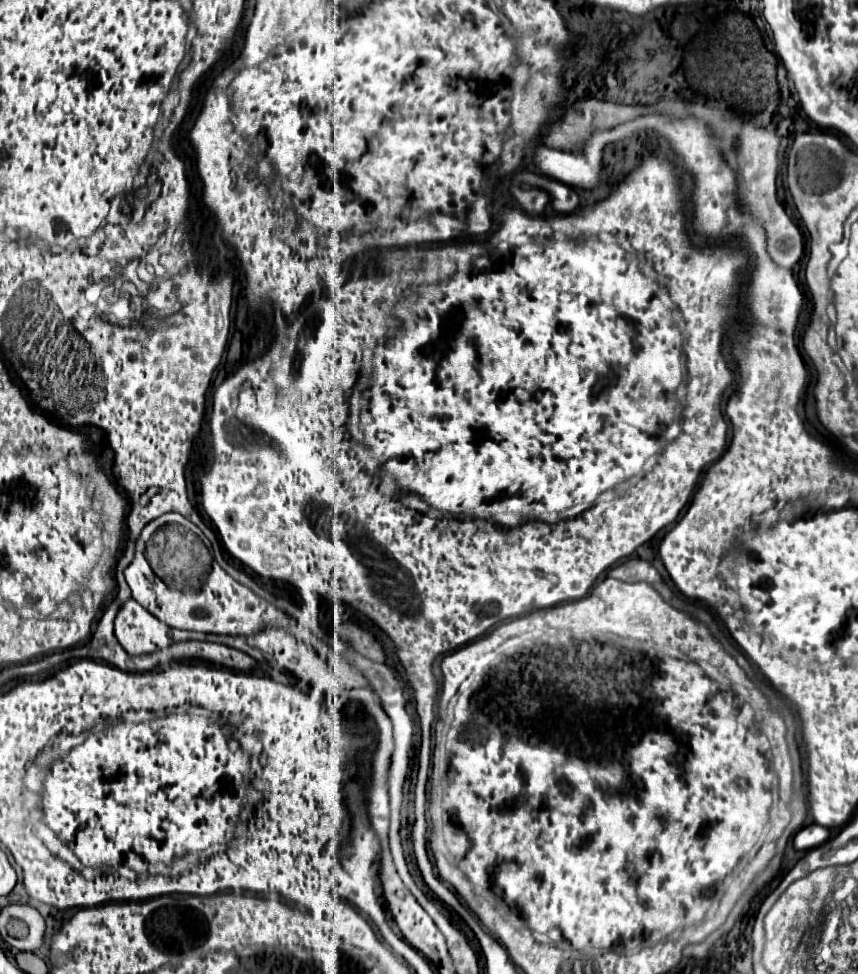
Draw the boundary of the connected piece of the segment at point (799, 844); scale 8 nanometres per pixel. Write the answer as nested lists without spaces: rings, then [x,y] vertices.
[[[813,823],[813,825],[807,825],[801,831],[797,831],[793,843],[795,843],[795,849],[813,849],[813,847],[819,847],[821,843],[825,843],[827,839],[829,839],[829,829]]]

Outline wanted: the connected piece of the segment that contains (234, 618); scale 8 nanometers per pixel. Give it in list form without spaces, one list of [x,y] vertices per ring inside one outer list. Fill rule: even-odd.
[[[144,527],[137,543],[135,543],[135,557],[131,565],[123,571],[125,581],[131,589],[133,599],[143,605],[151,615],[155,615],[159,621],[167,623],[169,627],[177,629],[189,629],[189,631],[203,631],[203,633],[217,633],[217,635],[249,635],[253,631],[261,631],[261,627],[269,627],[269,623],[281,623],[281,627],[289,629],[289,625],[299,625],[293,617],[283,613],[273,603],[265,601],[257,593],[253,593],[247,585],[235,581],[231,575],[227,575],[223,568],[216,562],[212,562],[211,571],[207,579],[203,581],[203,589],[195,591],[179,591],[175,587],[169,587],[163,583],[153,569],[149,567],[143,549],[159,527]]]

